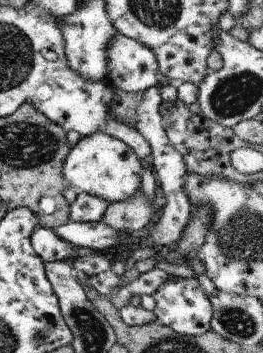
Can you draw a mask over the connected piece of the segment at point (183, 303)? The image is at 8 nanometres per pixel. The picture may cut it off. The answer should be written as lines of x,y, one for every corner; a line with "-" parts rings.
172,277
170,281
164,281
160,289
154,293
155,309
157,322
161,325
174,329
179,335
190,335
199,337
211,329
213,317
212,303
208,295
200,287
197,277

